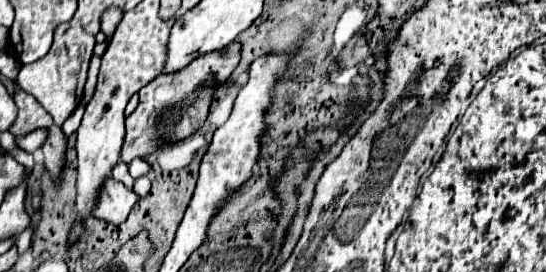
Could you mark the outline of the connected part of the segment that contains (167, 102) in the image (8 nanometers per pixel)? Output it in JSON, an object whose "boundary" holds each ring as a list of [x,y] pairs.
{"boundary":[[[233,42],[225,48],[225,52],[219,50],[193,60],[191,68],[179,72],[179,76],[157,76],[153,82],[143,86],[137,108],[125,119],[125,144],[121,152],[123,162],[145,158],[165,142],[177,142],[191,136],[205,122],[213,92],[227,82],[239,64],[239,48],[241,46]]]}

